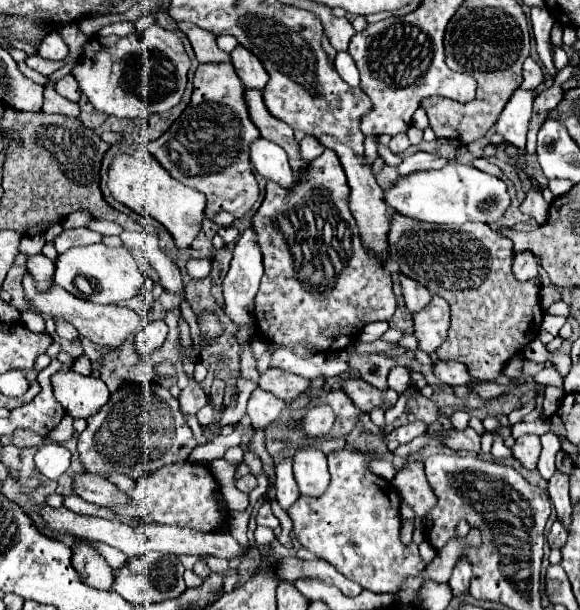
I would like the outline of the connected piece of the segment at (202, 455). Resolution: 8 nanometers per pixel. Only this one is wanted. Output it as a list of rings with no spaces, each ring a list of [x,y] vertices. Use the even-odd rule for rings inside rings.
[[[245,414],[232,434],[228,436],[219,435],[212,442],[203,446],[197,446],[192,450],[188,460],[206,464],[214,459],[223,458],[224,453],[230,447],[240,444],[242,435],[250,429],[253,429],[250,417]]]

